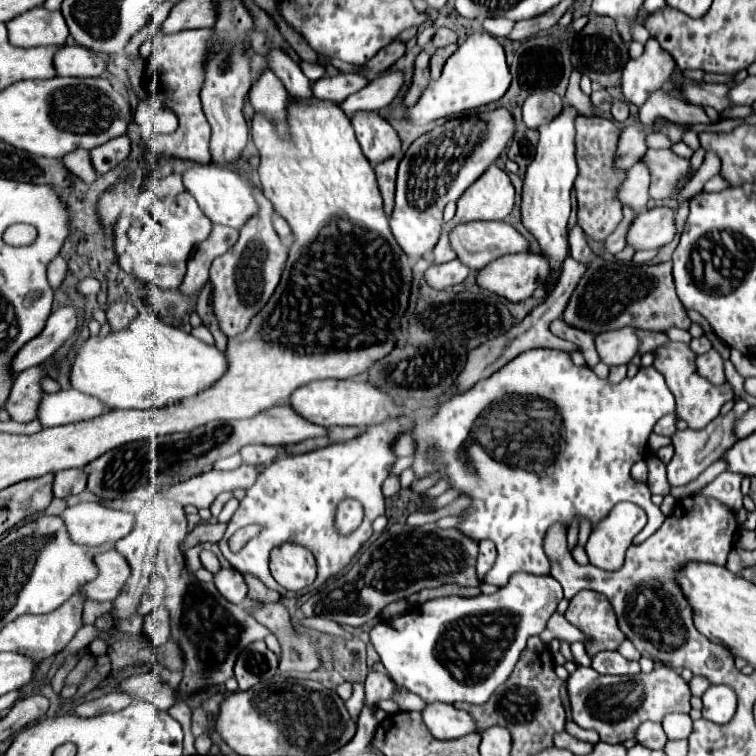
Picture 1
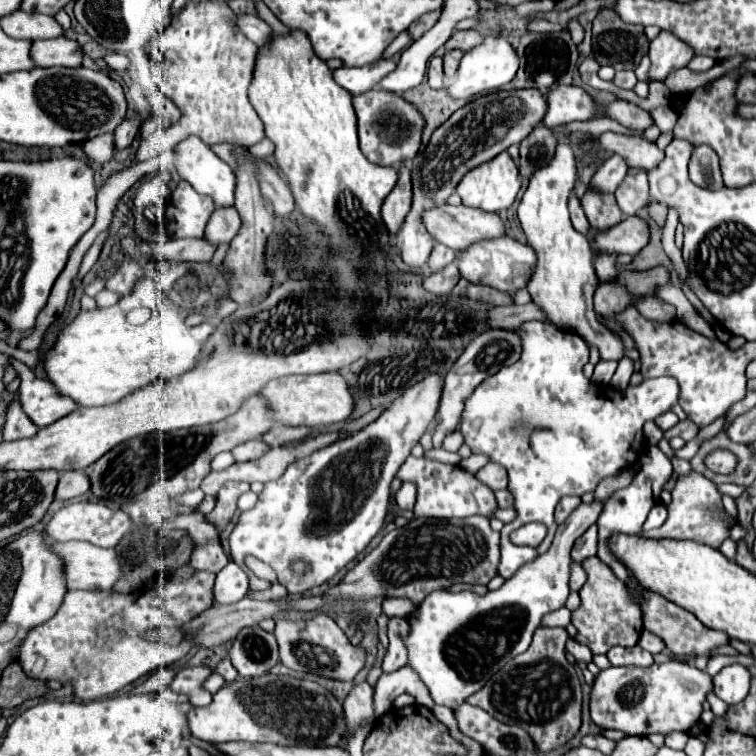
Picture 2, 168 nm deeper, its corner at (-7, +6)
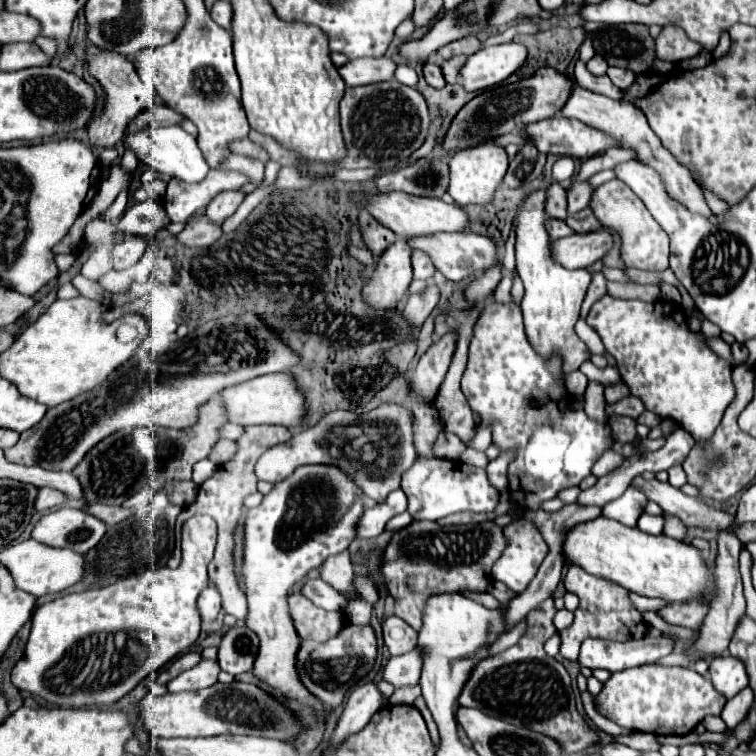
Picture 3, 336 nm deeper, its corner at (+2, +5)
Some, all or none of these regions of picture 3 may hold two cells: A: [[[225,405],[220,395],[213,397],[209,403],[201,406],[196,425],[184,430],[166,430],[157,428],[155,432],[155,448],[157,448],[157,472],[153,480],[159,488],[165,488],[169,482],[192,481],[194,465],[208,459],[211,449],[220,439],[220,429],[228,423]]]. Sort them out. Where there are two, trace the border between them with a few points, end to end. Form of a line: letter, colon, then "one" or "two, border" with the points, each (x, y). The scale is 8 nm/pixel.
A: one

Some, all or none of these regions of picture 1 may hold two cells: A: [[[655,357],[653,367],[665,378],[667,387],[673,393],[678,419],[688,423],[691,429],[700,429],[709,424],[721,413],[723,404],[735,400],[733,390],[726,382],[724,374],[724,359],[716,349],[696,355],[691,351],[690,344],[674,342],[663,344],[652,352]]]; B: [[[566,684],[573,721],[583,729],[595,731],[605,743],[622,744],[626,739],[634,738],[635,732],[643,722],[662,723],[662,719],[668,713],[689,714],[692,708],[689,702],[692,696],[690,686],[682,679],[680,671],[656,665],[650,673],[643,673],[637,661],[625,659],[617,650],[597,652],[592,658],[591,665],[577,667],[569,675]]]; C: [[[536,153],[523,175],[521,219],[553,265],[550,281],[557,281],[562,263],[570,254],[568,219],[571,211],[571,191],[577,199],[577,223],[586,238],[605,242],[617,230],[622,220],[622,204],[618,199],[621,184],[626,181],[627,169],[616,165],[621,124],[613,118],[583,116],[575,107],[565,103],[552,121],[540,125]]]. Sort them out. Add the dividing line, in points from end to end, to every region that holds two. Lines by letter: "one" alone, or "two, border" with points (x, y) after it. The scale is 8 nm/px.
A: two, border (696, 355), (694, 365), (695, 371), (698, 374), (716, 385), (726, 382)
B: two, border (589, 666), (603, 674), (634, 674), (640, 672)
C: two, border (579, 113), (574, 121), (575, 159), (577, 165), (577, 173), (573, 182), (574, 188)

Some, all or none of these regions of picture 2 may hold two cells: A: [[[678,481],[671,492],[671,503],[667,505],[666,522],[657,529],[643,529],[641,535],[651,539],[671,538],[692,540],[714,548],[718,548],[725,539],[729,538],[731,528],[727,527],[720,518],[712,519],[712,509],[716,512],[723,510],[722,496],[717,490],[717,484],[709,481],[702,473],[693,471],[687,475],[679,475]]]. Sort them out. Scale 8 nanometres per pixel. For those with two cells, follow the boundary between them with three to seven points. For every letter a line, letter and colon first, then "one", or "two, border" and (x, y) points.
A: one

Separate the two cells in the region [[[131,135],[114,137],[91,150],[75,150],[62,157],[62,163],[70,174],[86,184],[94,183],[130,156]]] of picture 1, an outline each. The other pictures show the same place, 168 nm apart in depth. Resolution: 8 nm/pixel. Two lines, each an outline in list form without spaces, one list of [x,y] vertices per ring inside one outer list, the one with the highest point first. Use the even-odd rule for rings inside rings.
[[[126,133],[89,150],[92,170],[96,172],[98,177],[107,174],[115,166],[128,159],[131,139],[131,135]]]
[[[89,150],[72,151],[71,154],[62,157],[62,163],[70,174],[86,184],[94,183],[98,178],[96,172],[92,170]]]

